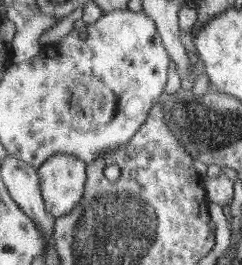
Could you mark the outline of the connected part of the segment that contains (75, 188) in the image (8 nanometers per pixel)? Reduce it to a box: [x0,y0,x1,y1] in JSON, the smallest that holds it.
[37,154,87,218]

